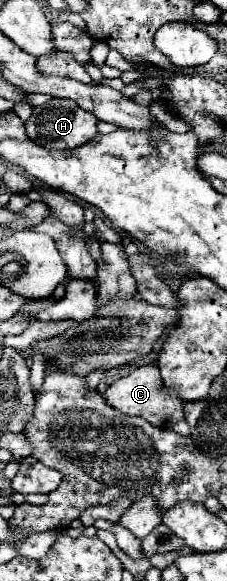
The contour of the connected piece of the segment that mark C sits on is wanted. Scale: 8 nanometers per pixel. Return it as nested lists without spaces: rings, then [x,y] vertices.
[[[153,363],[137,367],[127,377],[121,377],[119,381],[111,383],[101,393],[101,397],[105,399],[105,403],[109,407],[123,411],[125,415],[143,417],[145,421],[149,421],[155,427],[167,427],[171,431],[177,431],[179,435],[189,435],[187,421],[183,419],[183,401],[175,399],[175,395],[171,395],[169,391],[163,391],[163,383],[159,383],[159,367],[155,367]]]

